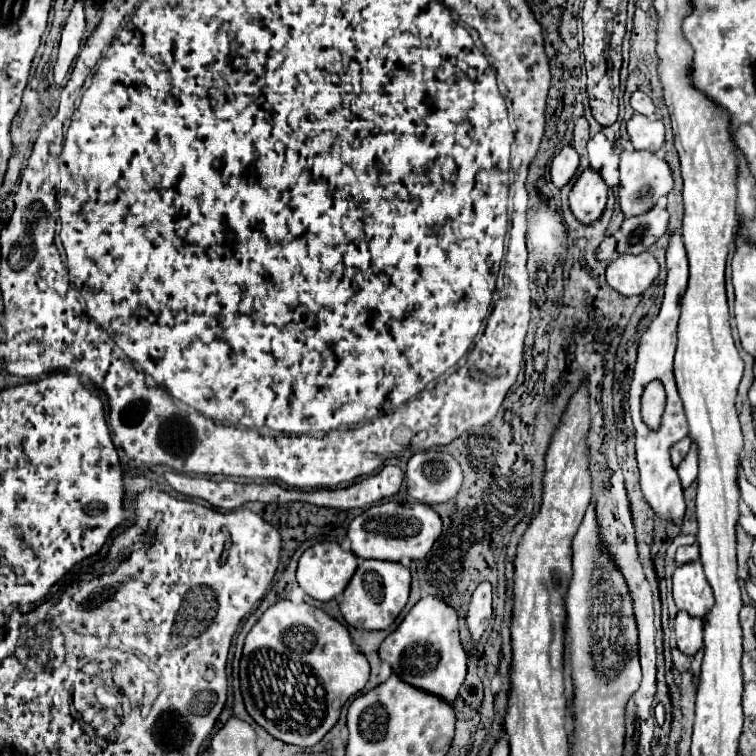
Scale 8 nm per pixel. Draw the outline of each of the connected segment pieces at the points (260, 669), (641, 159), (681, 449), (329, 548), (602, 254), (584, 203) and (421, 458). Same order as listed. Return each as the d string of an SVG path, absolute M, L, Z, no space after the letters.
M278 601L260 617L246 637L240 661L240 689L252 719L272 737L300 747L316 745L336 725L342 705L364 689L368 675L370 663L354 647L350 633L342 623L314 605L296 605L292 601Z
M648 151L622 153L618 197L620 197L620 209L626 217L648 211L652 205L660 203L670 189L672 189L672 171L660 153L648 153Z
M680 439L678 443L674 443L674 445L670 447L670 457L672 457L672 463L674 463L676 467L678 467L678 463L686 457L688 449L690 449L690 439Z
M324 541L324 543L312 545L310 549L306 549L302 553L302 557L298 561L296 579L310 597L314 597L318 601L330 601L346 589L354 571L356 571L356 555L352 551L344 551L336 541Z
M608 235L608 237L600 243L600 247L596 249L596 255L598 255L598 259L602 259L602 261L610 261L612 257L616 257L616 237Z
M584 169L570 191L570 209L582 223L600 219L608 201L608 185L598 169Z
M418 451L406 467L408 493L426 505L446 503L454 499L462 485L460 463L446 451Z

